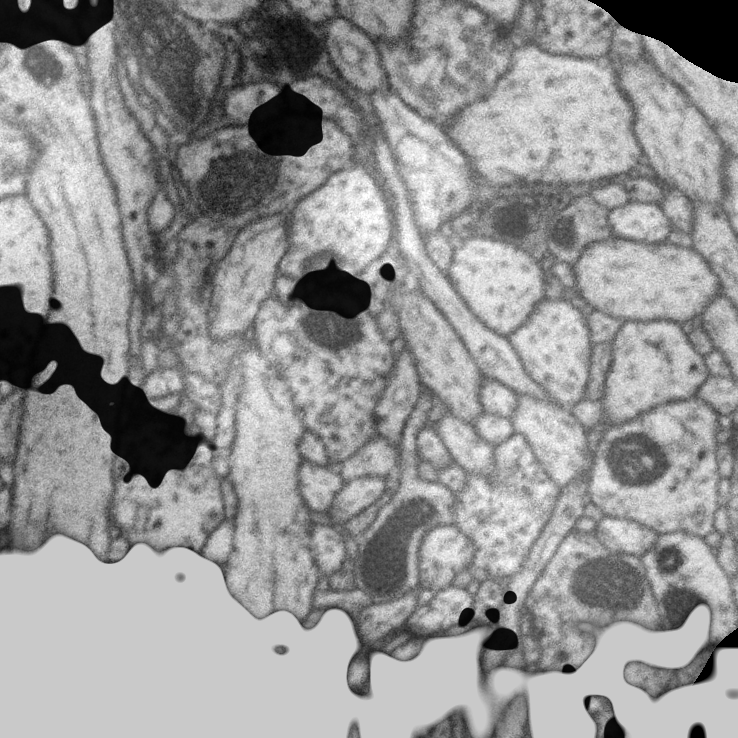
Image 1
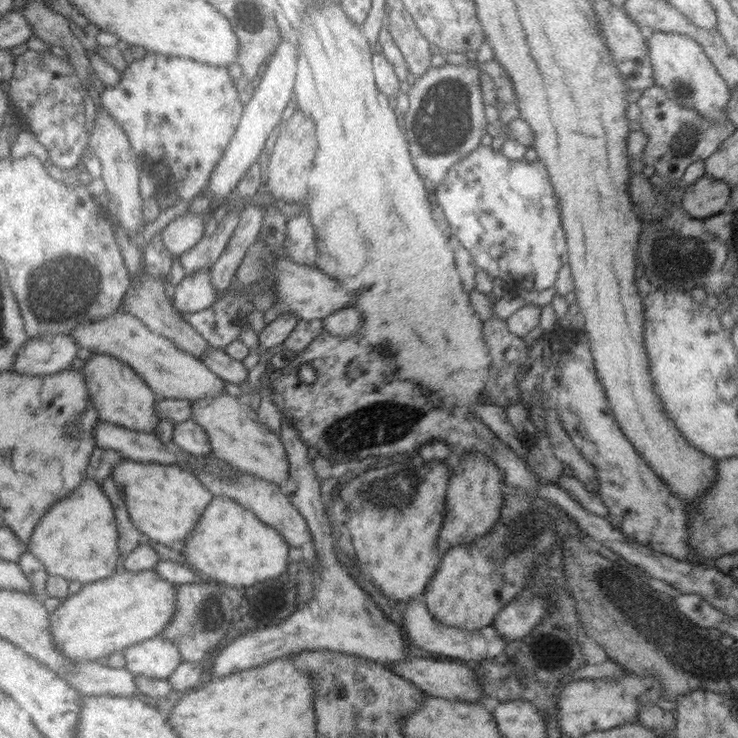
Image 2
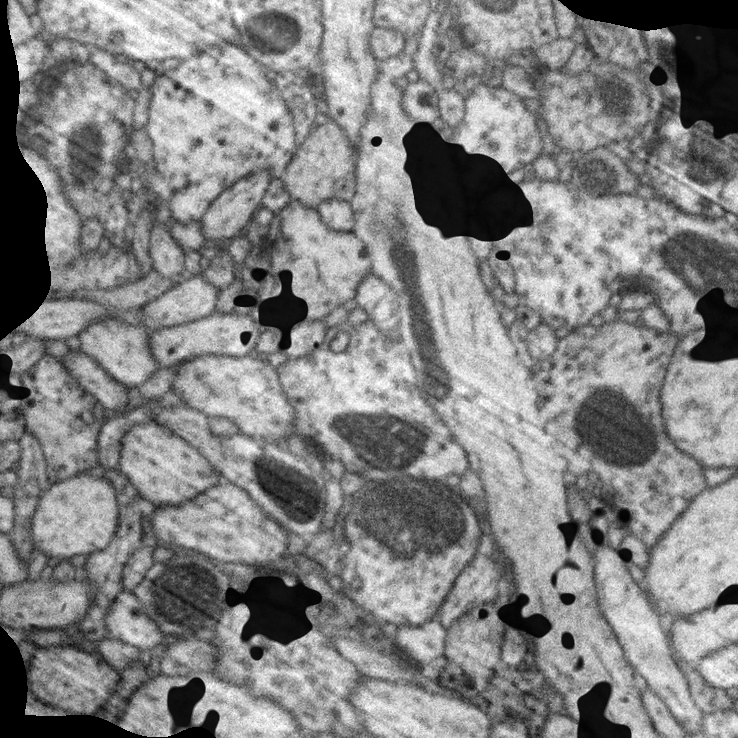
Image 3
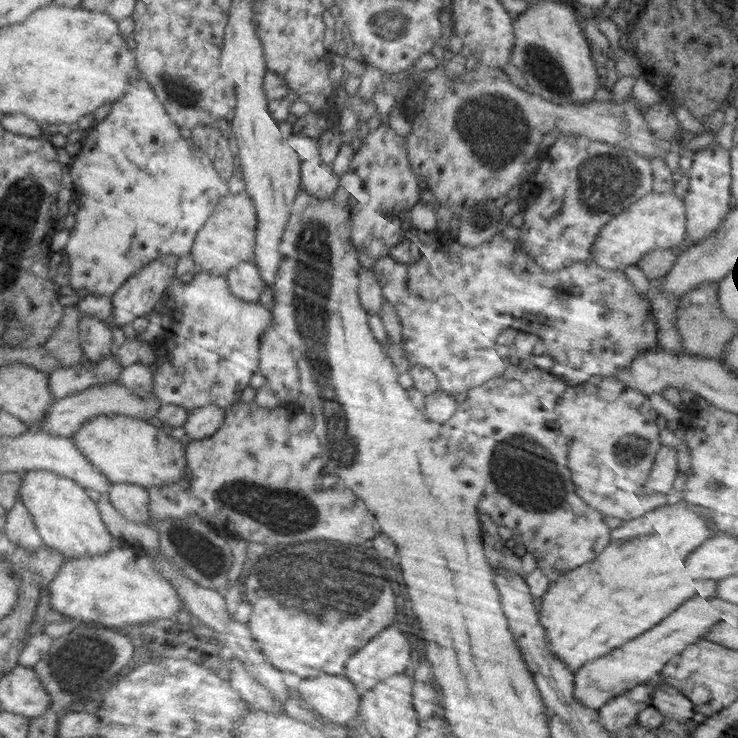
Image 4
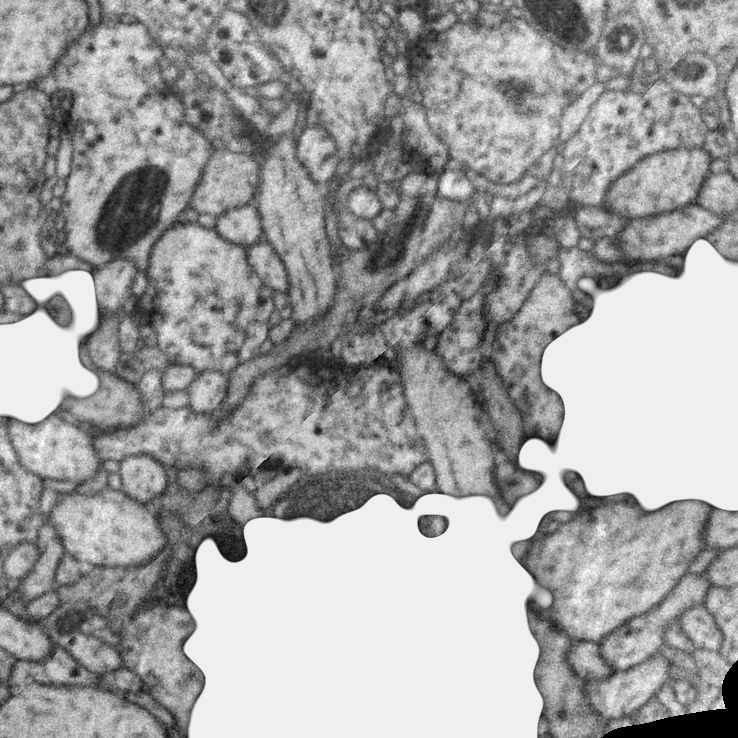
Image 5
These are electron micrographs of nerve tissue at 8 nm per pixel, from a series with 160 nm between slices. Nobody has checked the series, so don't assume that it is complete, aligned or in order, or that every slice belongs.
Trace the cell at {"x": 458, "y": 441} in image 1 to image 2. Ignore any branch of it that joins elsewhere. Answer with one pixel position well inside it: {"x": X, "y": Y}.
{"x": 169, "y": 373}

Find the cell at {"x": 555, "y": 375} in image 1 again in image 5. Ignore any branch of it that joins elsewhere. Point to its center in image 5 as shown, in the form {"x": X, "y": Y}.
{"x": 47, "y": 445}

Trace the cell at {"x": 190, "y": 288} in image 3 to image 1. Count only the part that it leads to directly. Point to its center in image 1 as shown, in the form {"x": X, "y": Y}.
{"x": 445, "y": 550}

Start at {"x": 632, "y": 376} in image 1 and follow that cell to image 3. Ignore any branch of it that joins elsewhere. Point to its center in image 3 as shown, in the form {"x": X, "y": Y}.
{"x": 79, "y": 516}

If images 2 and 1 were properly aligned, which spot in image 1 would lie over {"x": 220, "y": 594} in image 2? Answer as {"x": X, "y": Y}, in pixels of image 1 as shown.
{"x": 559, "y": 254}

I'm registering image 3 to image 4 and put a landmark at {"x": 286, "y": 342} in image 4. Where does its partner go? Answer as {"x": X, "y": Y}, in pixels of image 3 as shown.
{"x": 373, "y": 269}

